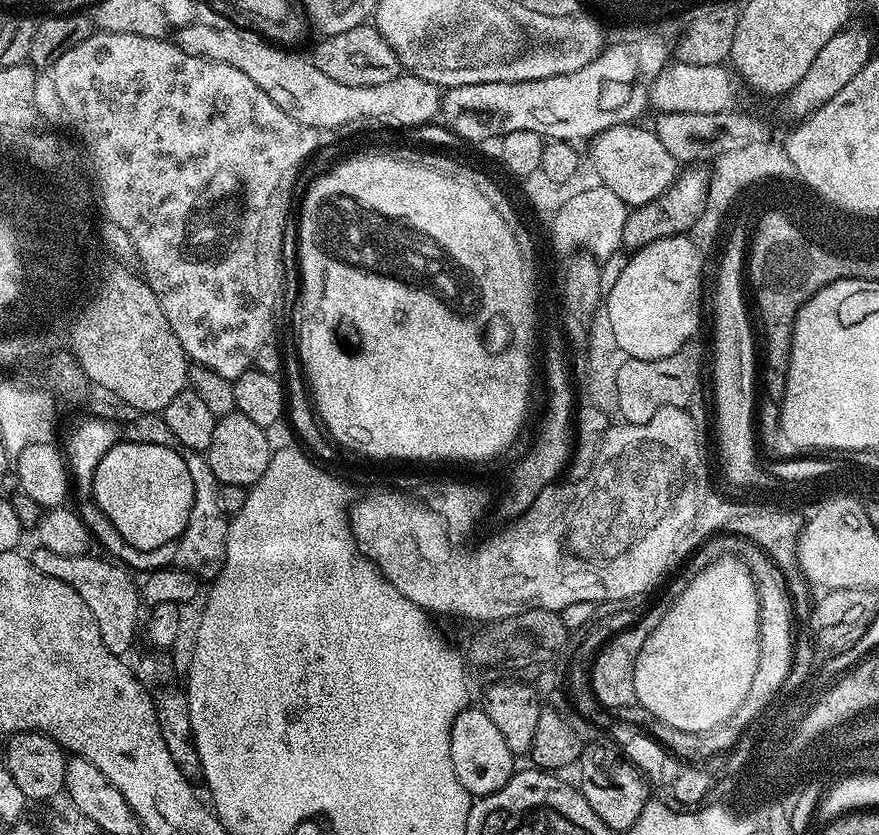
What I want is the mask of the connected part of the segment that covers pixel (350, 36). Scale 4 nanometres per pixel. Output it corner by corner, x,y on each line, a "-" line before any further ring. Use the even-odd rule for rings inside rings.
363,23
352,30
345,30
340,34
325,36
310,51
310,59
326,78
334,78
334,82
342,82
342,86
382,86
382,82
390,82
395,76
401,75
402,69
389,45
369,23

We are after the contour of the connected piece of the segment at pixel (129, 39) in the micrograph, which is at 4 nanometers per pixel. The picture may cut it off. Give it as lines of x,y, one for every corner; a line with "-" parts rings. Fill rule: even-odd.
93,31
90,38
78,42
78,46
66,50
66,54
62,54
62,58
58,58
56,65
50,69
50,76
52,76
52,88
56,91
59,111
68,110
68,116
72,116
72,124
76,124
76,128
80,128
80,136
84,136
88,142
88,147
92,149
92,156
95,157
96,167
100,171
100,178
104,184
104,195
105,200
108,200
109,211
112,211
113,215
117,215
117,220
124,224
124,228
128,228
131,235
130,242
140,262
142,276
150,286
150,290
157,295
158,302
161,303
162,310
165,311
166,321
170,324
170,330
181,343
187,359
201,367
214,370
216,374
227,380
238,379
243,372
247,372
249,368
255,365
256,355
260,347
273,339
272,323
276,320
276,303
280,300
280,287
284,284
284,227
288,224
288,207
292,204
292,187
295,186
296,182
298,183
300,169
307,163
313,152
321,147
321,133
317,129
290,118
290,114
286,114
286,110
282,110
274,102
270,102
270,94
266,94
266,90
259,88
247,74
242,74
242,70
234,70
234,66
229,64
214,62
194,54
186,54
186,50
182,50
177,44
171,44
158,38
142,38
142,34
114,34
113,32

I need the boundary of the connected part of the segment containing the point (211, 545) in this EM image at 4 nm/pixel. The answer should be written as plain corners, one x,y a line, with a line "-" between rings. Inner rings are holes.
179,446
178,451
182,462
186,462
186,470
190,470
190,476
194,478
194,506
188,519
186,530
180,539
175,541
176,548
175,567
184,569
185,572
192,572
197,580
211,582
224,569
226,558
226,546
224,545
230,523
229,517
220,508
218,502
218,482
208,465
208,457
198,450
190,450
190,446

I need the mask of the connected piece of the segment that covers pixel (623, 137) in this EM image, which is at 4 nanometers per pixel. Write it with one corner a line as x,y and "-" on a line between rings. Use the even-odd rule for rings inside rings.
635,123
615,124
598,132
592,140
594,142
592,146
592,164
600,178
599,183
603,187
613,190
614,194
630,208
648,204
655,197
664,193
672,184
674,175
678,170
678,162
666,151
663,144
655,136
653,129
647,127
644,129
637,126

